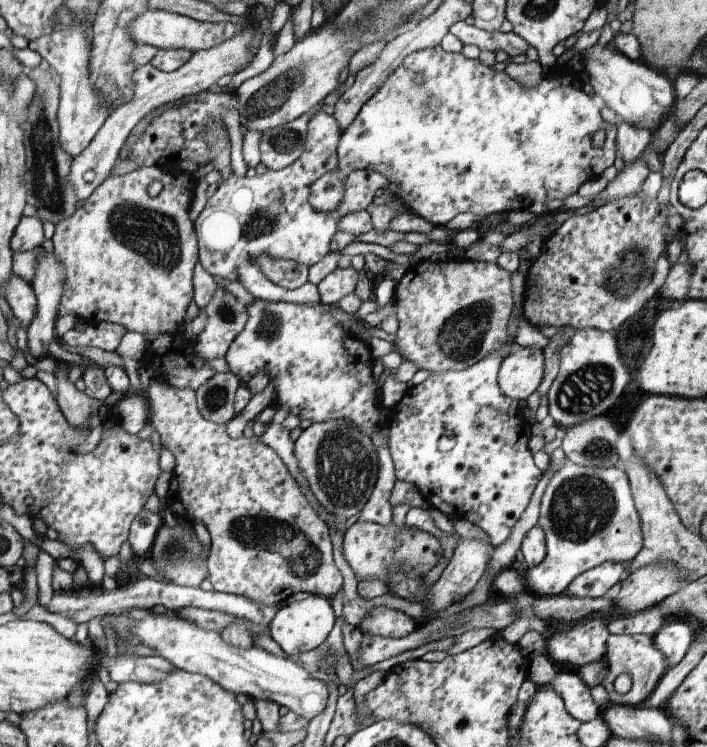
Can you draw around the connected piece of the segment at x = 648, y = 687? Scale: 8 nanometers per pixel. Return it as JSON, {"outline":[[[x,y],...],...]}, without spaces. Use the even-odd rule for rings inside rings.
{"outline":[[[644,633],[635,635],[610,635],[606,643],[604,660],[607,664],[607,673],[601,685],[608,691],[611,703],[616,705],[638,707],[638,704],[642,704],[644,700],[650,698],[654,689],[656,689],[656,684],[660,684],[661,678],[668,671],[665,655],[660,654],[654,648],[652,638]],[[622,672],[629,674],[632,679],[631,689],[624,696],[620,696],[620,693],[616,694],[616,690],[614,690],[614,680]]]}

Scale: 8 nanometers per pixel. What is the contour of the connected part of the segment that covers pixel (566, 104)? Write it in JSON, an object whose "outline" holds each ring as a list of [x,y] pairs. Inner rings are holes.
{"outline":[[[440,45],[422,49],[409,54],[403,63],[386,79],[386,82],[373,94],[360,109],[360,112],[353,118],[352,124],[342,131],[340,141],[337,146],[337,157],[339,165],[337,169],[330,170],[320,177],[312,186],[310,194],[310,204],[318,211],[329,213],[340,208],[345,191],[345,180],[347,176],[358,170],[367,170],[380,173],[385,176],[390,183],[397,184],[399,192],[397,196],[404,202],[404,206],[411,212],[424,217],[435,227],[444,227],[454,217],[465,212],[477,214],[479,217],[489,217],[496,214],[507,214],[512,211],[525,211],[535,203],[545,203],[551,200],[565,200],[568,196],[576,194],[578,188],[584,182],[592,180],[595,176],[602,175],[602,172],[614,164],[616,158],[616,125],[605,130],[605,140],[601,147],[592,144],[592,138],[597,130],[603,128],[600,110],[596,108],[594,100],[584,94],[582,89],[583,81],[580,73],[576,73],[572,68],[561,63],[552,65],[544,70],[544,77],[539,86],[523,87],[513,78],[506,76],[503,66],[484,66],[478,59],[466,58],[460,53],[447,53]],[[415,74],[423,74],[425,80],[421,85],[415,82]]]}

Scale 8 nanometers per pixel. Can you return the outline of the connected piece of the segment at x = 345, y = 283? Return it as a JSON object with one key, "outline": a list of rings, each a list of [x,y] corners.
{"outline":[[[352,266],[346,269],[338,267],[315,285],[320,302],[329,306],[336,304],[354,292],[358,280],[359,272]]]}

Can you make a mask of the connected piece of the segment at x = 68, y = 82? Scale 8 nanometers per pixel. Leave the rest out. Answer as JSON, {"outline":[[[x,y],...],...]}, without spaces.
{"outline":[[[83,23],[65,31],[50,31],[29,42],[30,50],[35,50],[43,58],[43,62],[50,67],[60,80],[60,98],[57,110],[59,124],[60,146],[72,158],[78,156],[96,136],[100,127],[109,116],[109,109],[105,106],[104,97],[93,88],[89,77],[89,58],[91,39]]]}

